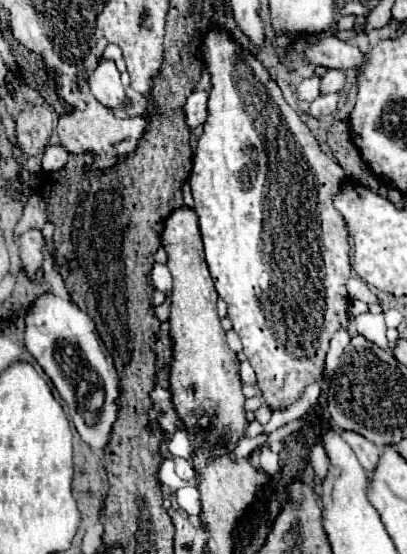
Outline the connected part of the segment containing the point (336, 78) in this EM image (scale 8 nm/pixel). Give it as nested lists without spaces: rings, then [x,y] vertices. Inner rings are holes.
[[[329,69],[329,71],[325,73],[325,77],[321,77],[321,87],[319,87],[319,91],[321,91],[321,95],[329,95],[329,93],[337,93],[343,85],[345,85],[345,75],[343,75],[343,71],[339,71],[339,69]]]

